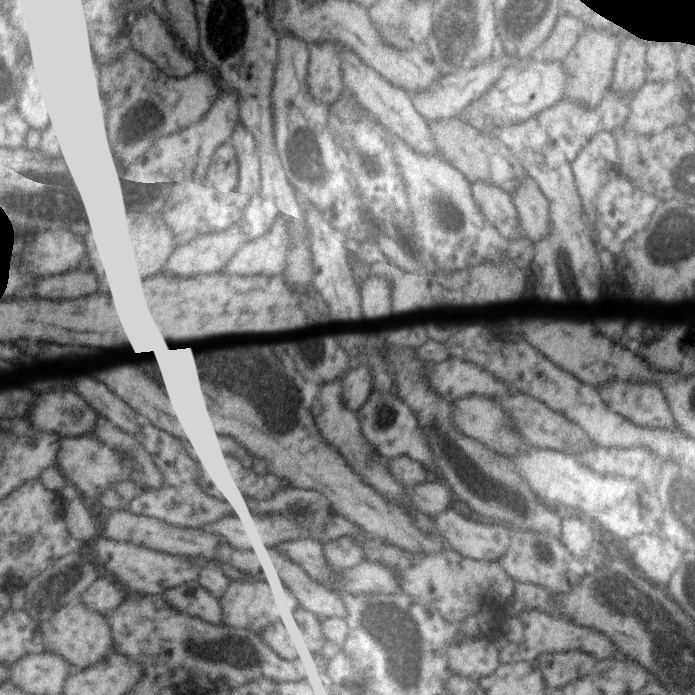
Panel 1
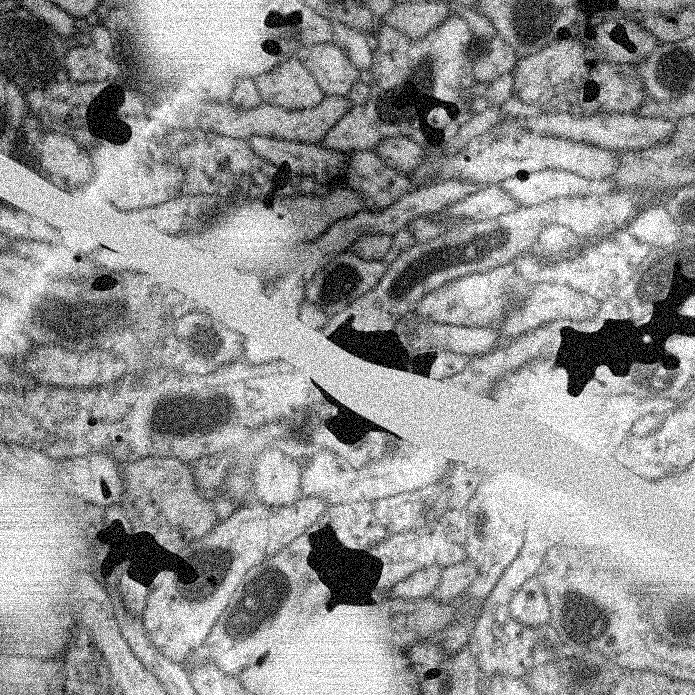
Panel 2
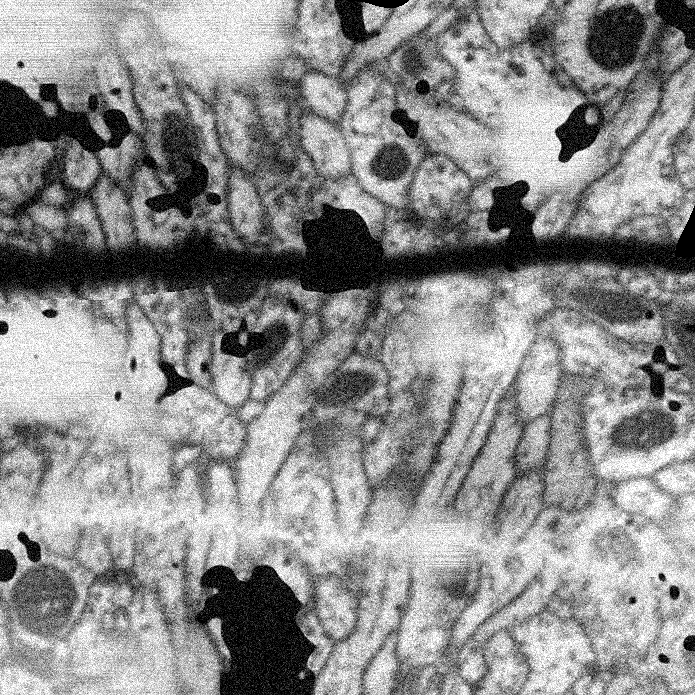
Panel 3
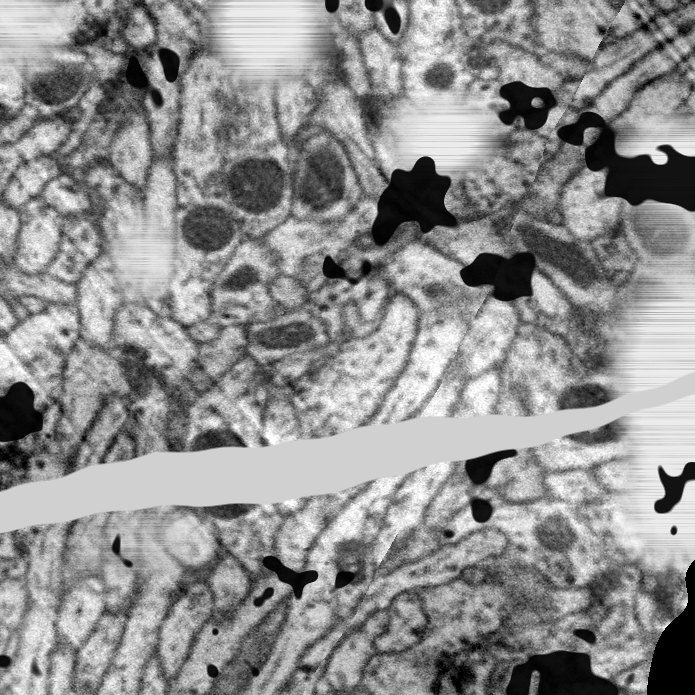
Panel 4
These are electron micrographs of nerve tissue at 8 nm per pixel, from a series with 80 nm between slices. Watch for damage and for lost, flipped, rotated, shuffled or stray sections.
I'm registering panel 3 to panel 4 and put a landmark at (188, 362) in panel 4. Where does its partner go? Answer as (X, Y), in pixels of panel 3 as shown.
(248, 445)

